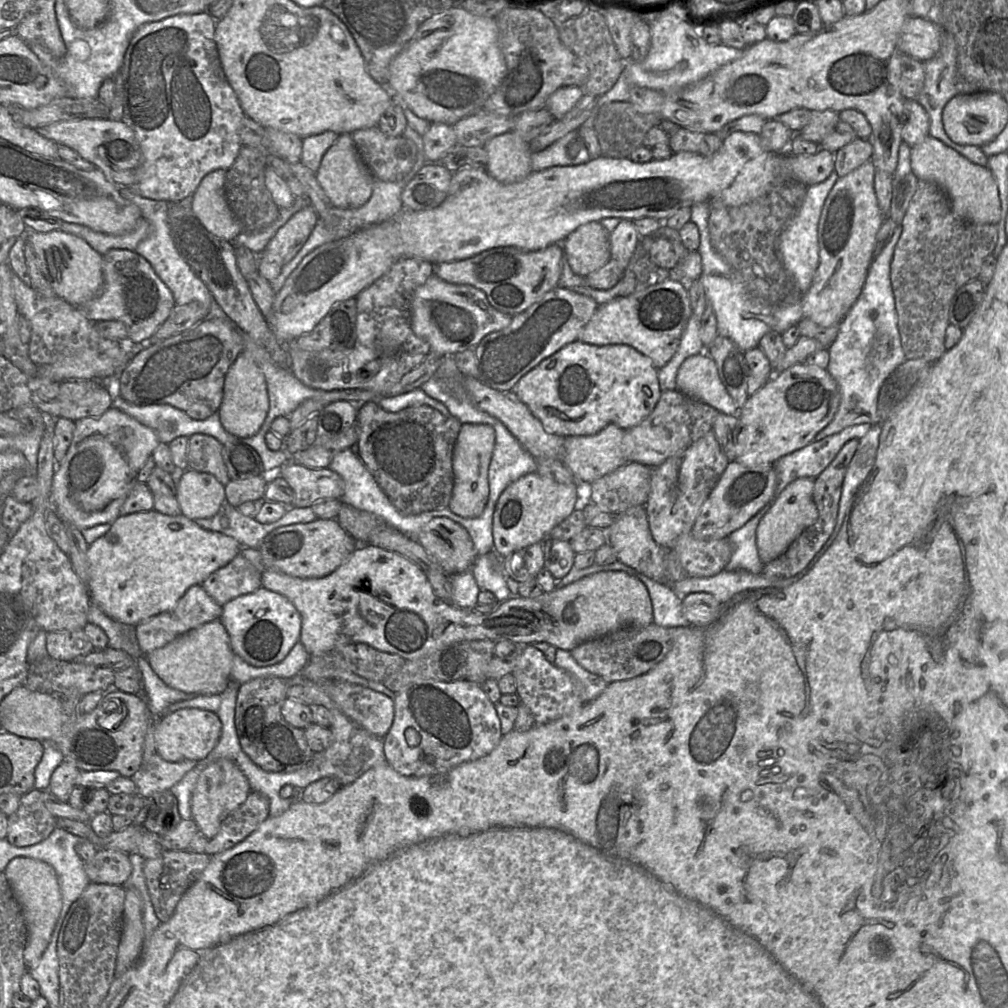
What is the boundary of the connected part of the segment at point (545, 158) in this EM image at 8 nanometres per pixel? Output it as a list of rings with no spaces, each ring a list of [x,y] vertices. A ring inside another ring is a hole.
[[[571,131],[566,136],[553,142],[543,151],[532,153],[532,172],[555,166],[580,165],[591,160],[586,146],[583,146],[575,158],[571,158],[568,155],[568,146],[576,140],[580,140],[578,138],[578,132]]]

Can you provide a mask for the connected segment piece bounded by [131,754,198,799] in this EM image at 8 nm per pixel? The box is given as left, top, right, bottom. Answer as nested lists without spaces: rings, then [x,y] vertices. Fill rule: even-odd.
[[[155,754],[147,762],[142,762],[140,769],[131,777],[137,788],[136,794],[147,799],[169,790],[197,764],[196,760],[169,762]]]

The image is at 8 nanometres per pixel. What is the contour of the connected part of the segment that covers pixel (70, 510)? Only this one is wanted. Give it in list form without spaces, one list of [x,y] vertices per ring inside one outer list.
[[[110,407],[99,417],[86,417],[74,422],[73,439],[64,460],[58,463],[55,470],[51,495],[53,507],[62,521],[83,530],[99,524],[113,523],[120,516],[121,506],[138,482],[138,472],[160,441],[153,429],[117,408]]]

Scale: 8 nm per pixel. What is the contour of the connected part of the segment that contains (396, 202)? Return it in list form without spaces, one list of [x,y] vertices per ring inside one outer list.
[[[406,173],[400,180],[386,182],[375,180],[373,190],[368,201],[359,208],[342,209],[330,206],[324,220],[318,219],[313,231],[308,237],[300,251],[285,264],[278,277],[271,281],[272,289],[277,293],[283,287],[286,279],[295,270],[299,263],[317,247],[335,240],[342,239],[351,235],[353,232],[365,228],[370,225],[384,223],[390,221],[397,213],[403,210],[401,194],[407,183],[411,180],[415,173]]]

